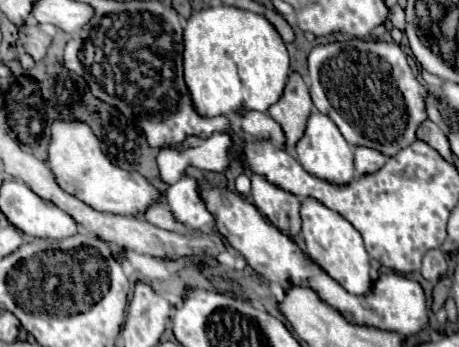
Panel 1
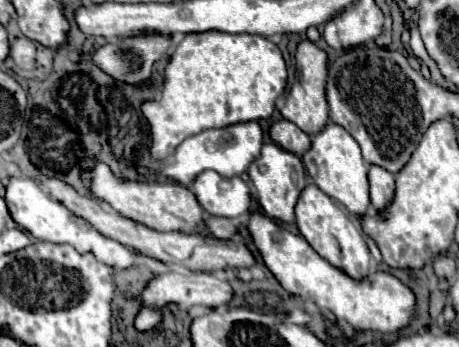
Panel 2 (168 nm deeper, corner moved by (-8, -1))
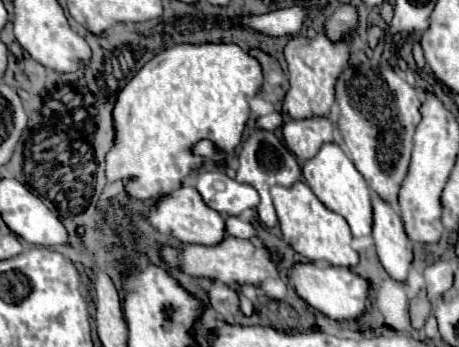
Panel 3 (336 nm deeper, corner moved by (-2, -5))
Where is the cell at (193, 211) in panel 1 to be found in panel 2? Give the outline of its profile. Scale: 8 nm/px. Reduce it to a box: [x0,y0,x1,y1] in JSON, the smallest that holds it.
[190,171,250,217]

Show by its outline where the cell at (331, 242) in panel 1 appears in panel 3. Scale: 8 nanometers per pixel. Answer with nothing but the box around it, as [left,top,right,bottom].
[272,181,360,267]

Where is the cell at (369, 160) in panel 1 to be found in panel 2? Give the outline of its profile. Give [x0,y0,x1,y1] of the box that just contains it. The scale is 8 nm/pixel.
[370,167,394,213]

